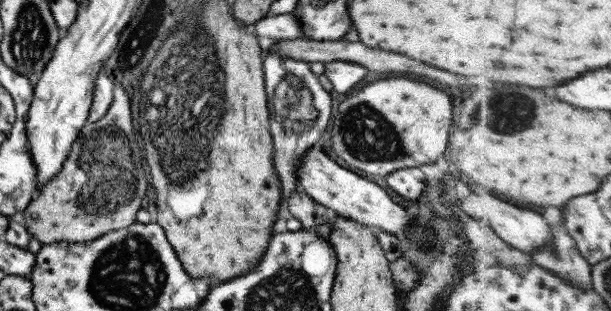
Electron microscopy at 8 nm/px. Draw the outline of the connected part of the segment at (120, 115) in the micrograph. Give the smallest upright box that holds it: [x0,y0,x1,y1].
[23,84,147,245]

